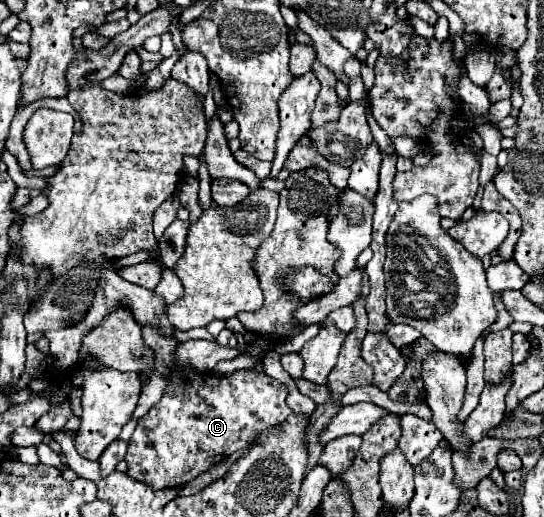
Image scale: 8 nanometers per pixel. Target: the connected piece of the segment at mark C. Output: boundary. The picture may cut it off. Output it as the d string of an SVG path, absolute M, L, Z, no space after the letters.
M149 324L141 328L141 334L145 346L153 350L155 358L149 370L139 372L139 380L145 382L151 372L157 372L167 380L167 388L161 400L139 418L129 440L129 450L125 454L127 476L137 482L143 482L153 490L181 486L223 462L233 452L243 450L257 438L257 434L279 426L291 414L285 402L285 384L267 374L259 370L237 370L229 376L197 372L191 366L177 362L175 348L181 342L165 338Z

